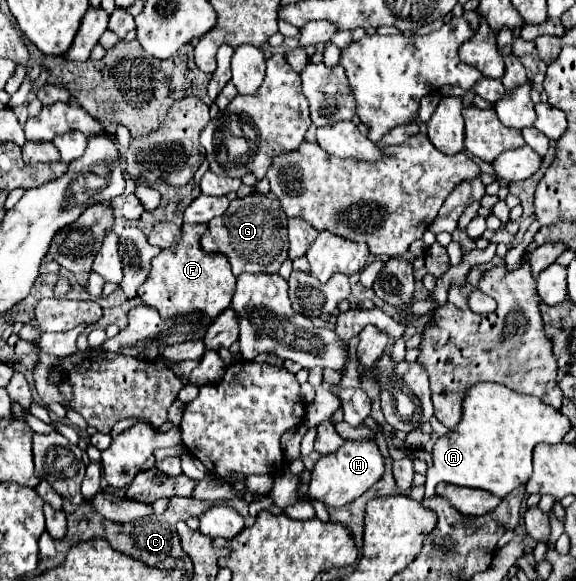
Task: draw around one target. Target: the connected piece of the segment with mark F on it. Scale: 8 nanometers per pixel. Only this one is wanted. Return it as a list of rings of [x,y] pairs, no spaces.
[[[183,224],[181,226],[181,240],[161,250],[157,258],[151,260],[151,272],[149,278],[139,288],[139,298],[151,306],[157,308],[163,318],[173,316],[197,316],[207,314],[215,318],[225,308],[229,308],[233,290],[235,290],[235,276],[231,272],[231,264],[227,258],[221,258],[221,254],[207,254],[199,246],[199,238],[203,236],[207,224]]]

